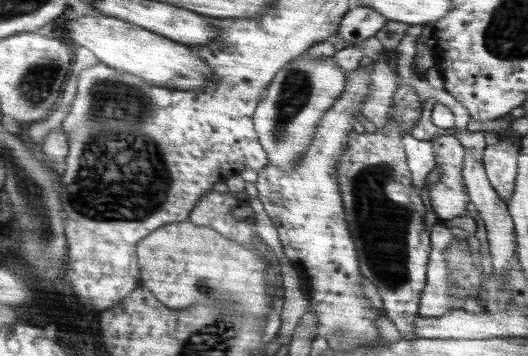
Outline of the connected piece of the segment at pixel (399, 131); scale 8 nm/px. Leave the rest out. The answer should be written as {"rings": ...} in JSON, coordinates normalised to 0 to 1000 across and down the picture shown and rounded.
{"rings":[[[731,154],[737,205],[754,216],[754,247],[742,270],[742,303],[735,320],[735,348],[706,376],[678,376],[667,368],[667,416],[644,461],[644,517],[652,517],[652,573],[659,573],[659,618],[667,618],[667,652],[674,652],[674,685],[682,685],[682,742],[689,742],[689,778],[716,809],[725,843],[729,885],[750,913],[759,949],[784,955],[788,888],[794,888],[794,851],[799,848],[803,806],[809,803],[809,747],[816,719],[814,652],[803,646],[807,579],[795,545],[780,522],[780,483],[773,478],[769,416],[761,390],[778,376],[799,320],[801,289],[788,250],[767,228],[742,185],[748,169]]]}

